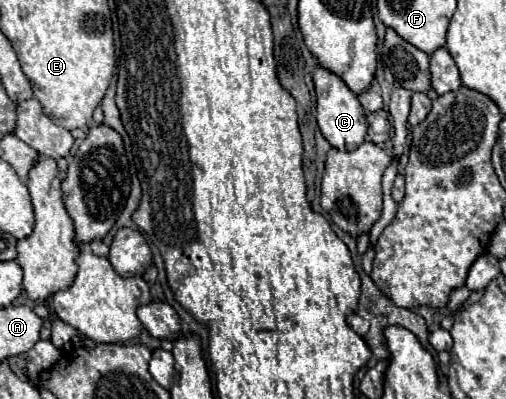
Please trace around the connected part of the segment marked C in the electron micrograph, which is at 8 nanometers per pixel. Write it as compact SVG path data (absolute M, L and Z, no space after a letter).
M317 66L313 80L315 80L315 92L317 92L317 124L321 134L337 150L343 150L343 152L355 150L359 144L365 142L365 136L367 136L367 118L365 118L363 106L359 104L357 96L347 88L347 84L333 72Z

